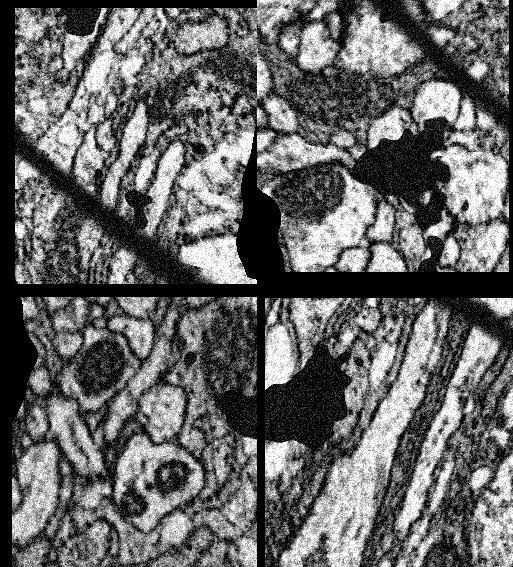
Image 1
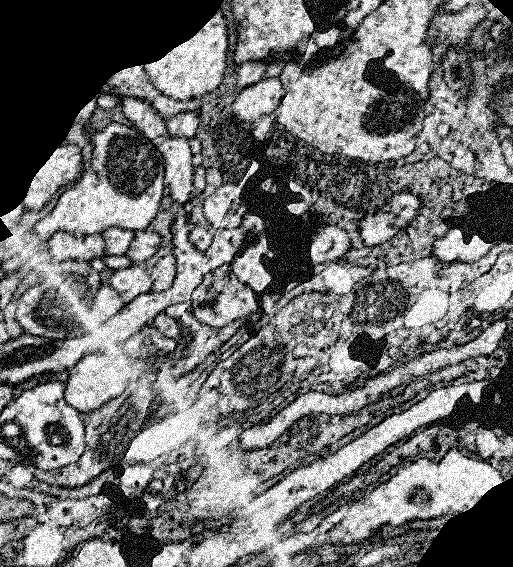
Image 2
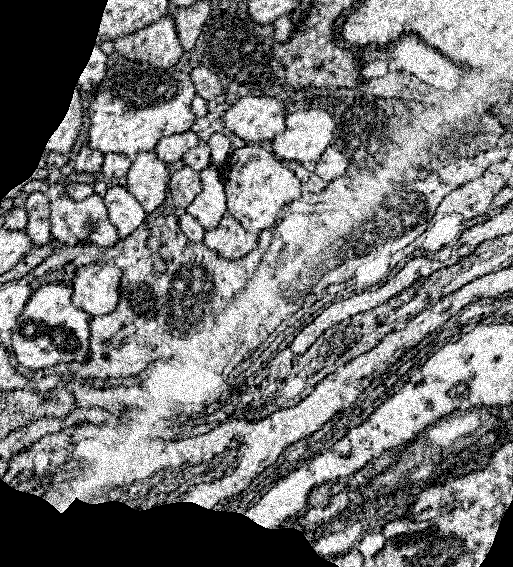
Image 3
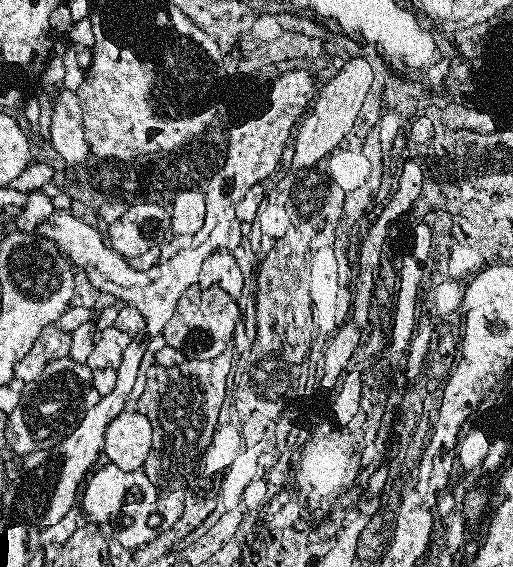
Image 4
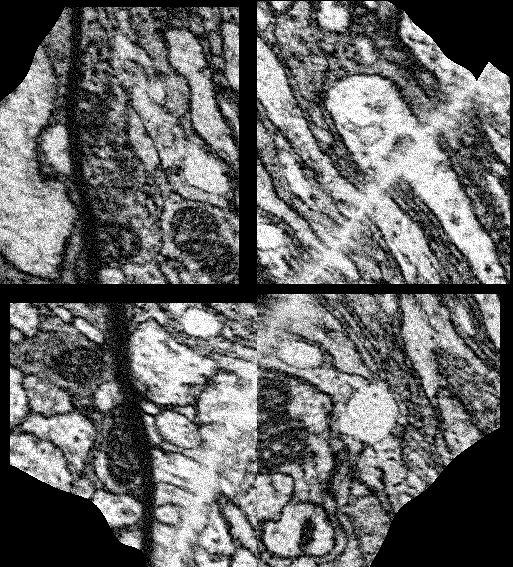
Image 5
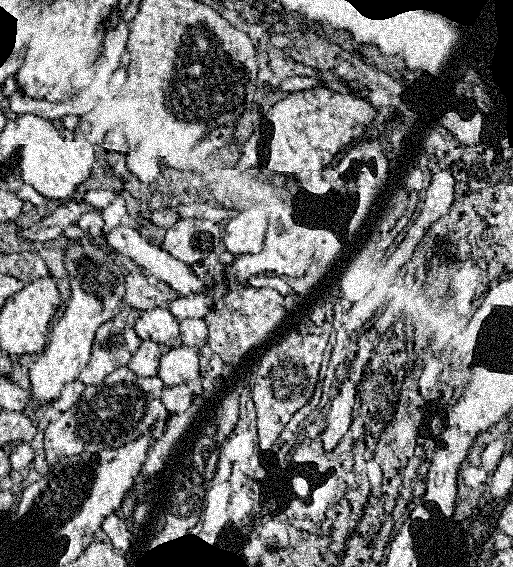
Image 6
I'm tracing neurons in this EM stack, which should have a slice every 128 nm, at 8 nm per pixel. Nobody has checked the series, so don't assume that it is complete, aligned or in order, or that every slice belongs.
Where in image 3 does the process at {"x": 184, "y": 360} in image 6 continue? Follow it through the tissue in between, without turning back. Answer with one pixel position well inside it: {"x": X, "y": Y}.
{"x": 145, "y": 180}

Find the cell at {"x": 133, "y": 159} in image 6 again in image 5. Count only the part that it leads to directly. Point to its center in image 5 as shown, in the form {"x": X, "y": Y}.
{"x": 21, "y": 313}

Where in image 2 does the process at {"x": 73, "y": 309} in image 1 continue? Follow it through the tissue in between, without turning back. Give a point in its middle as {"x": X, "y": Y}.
{"x": 62, "y": 246}

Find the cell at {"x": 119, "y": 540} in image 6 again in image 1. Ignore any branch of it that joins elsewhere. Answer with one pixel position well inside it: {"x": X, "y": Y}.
{"x": 65, "y": 423}

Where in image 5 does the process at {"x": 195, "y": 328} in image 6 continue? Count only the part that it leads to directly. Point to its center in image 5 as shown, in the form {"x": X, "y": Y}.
{"x": 175, "y": 427}

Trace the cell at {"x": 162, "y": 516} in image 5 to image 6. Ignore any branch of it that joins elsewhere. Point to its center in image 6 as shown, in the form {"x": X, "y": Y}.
{"x": 156, "y": 324}

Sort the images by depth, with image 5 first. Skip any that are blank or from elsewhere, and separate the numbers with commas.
5, 3, 1, 2, 4, 6

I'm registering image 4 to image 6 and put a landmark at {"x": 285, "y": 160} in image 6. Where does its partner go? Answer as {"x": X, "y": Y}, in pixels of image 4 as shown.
{"x": 254, "y": 139}

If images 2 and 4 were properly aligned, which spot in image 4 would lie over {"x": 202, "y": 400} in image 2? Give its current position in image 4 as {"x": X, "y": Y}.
{"x": 246, "y": 413}

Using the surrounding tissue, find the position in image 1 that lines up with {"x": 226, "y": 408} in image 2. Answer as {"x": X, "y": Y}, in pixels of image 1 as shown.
{"x": 326, "y": 328}

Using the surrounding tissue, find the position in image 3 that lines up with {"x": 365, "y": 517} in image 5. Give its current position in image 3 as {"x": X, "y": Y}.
{"x": 53, "y": 381}

